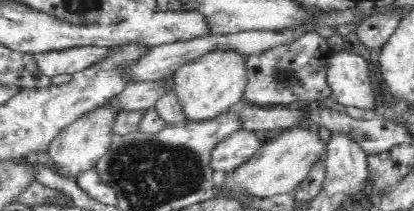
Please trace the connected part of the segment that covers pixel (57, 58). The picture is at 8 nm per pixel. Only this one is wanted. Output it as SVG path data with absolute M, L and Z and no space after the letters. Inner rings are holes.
M75 45L64 49L47 49L45 52L32 52L30 55L37 68L47 77L59 74L75 75L106 57L108 47L97 45Z

